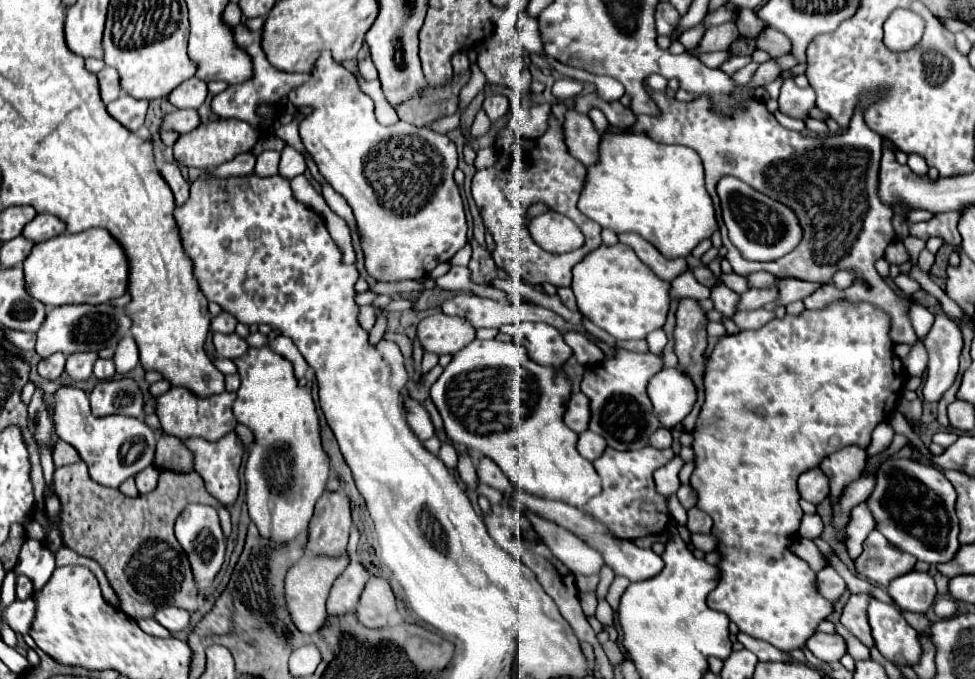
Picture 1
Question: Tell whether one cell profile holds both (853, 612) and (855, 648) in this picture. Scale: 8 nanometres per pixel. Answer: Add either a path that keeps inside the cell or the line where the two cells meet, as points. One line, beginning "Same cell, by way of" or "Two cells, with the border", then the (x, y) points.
Two cells, with the border (840, 622), (857, 639), (859, 639), (859, 641), (861, 641), (863, 645), (866, 645), (868, 648), (870, 648)

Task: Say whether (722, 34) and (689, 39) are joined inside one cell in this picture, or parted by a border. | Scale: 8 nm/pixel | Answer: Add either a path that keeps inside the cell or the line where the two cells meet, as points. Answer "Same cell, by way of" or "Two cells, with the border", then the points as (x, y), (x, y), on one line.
Two cells, with the border (689, 52), (699, 45), (699, 41), (703, 39), (703, 35), (705, 35), (705, 31), (708, 28)

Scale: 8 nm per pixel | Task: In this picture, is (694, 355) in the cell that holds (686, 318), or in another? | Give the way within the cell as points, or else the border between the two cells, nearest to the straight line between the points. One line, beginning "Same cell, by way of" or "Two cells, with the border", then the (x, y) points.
Same cell, by way of (697, 350)

